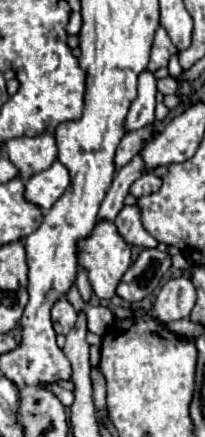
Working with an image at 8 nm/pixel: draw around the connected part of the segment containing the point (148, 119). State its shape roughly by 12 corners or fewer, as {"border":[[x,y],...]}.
{"border":[[146,70],[138,80],[138,98],[126,116],[126,130],[156,120],[156,100],[150,94]]}

